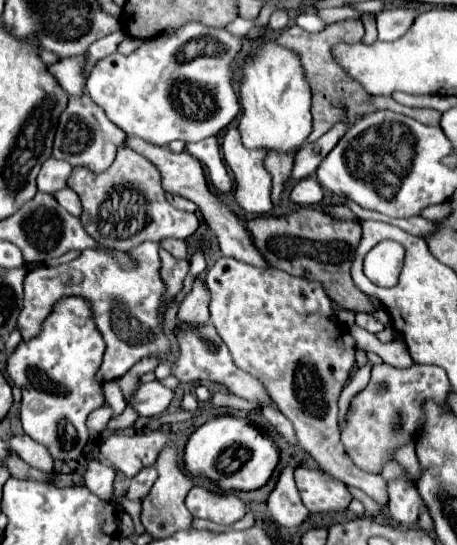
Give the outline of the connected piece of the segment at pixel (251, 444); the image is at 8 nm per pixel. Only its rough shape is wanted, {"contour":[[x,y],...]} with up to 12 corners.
{"contour":[[216,416],[188,438],[190,474],[256,490],[280,448],[250,422]]}

